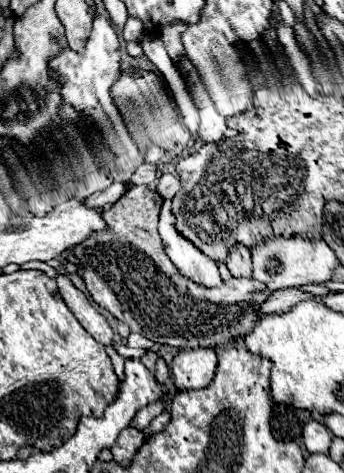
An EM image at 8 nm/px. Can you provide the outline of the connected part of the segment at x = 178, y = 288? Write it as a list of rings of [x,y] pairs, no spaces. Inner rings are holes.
[[[146,185],[130,187],[108,211],[102,213],[106,221],[104,231],[94,231],[86,241],[74,247],[74,255],[78,259],[78,273],[86,283],[88,293],[92,299],[106,311],[110,311],[118,321],[126,323],[134,333],[144,335],[146,339],[160,343],[160,345],[172,345],[182,349],[194,349],[194,347],[218,347],[224,345],[236,337],[244,337],[256,323],[254,311],[268,299],[272,291],[264,291],[260,283],[254,279],[230,279],[222,287],[202,287],[184,275],[174,267],[174,263],[164,253],[164,247],[160,243],[158,235],[158,215],[162,207],[162,197],[148,189]]]

